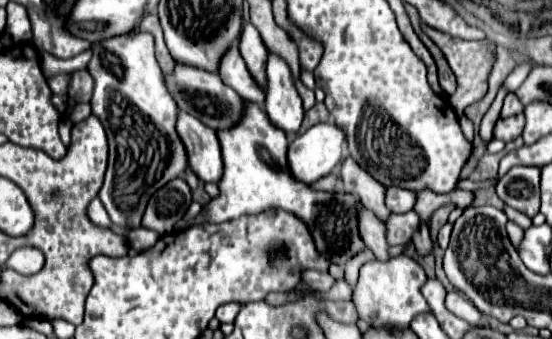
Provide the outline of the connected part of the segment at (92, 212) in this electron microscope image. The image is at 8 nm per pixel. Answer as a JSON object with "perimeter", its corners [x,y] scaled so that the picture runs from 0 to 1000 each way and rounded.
{"perimeter":[[[178,581],[163,593],[163,605],[156,611],[156,634],[159,634],[159,646],[163,646],[170,664],[181,664],[181,670],[207,676],[207,681],[214,681],[217,693],[225,687],[225,676],[217,676],[217,670],[207,670],[207,664],[199,658],[199,640],[192,634],[192,617],[185,611],[185,599],[181,599],[181,587],[178,587]]]}

